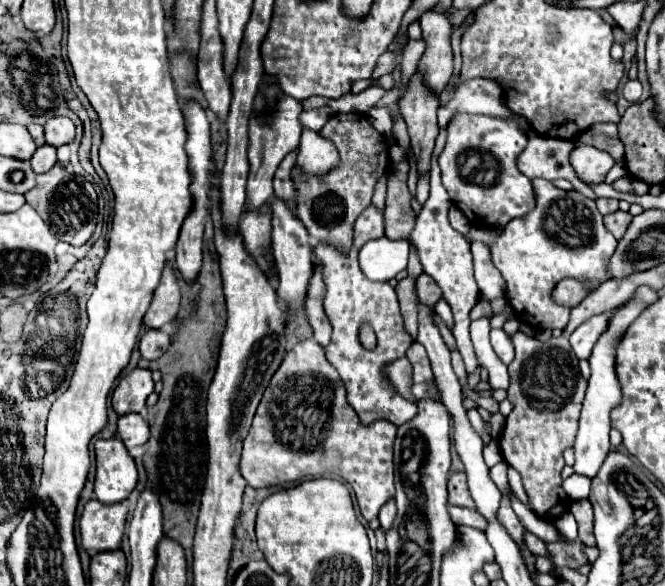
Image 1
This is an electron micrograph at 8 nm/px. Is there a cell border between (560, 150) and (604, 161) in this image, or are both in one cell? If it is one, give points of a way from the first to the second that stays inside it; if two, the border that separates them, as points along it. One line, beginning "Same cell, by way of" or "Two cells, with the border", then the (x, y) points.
Two cells, with the border (575, 143), (574, 149), (571, 151), (569, 161), (570, 164), (573, 166), (575, 173), (578, 175), (578, 178), (581, 180), (581, 183)

